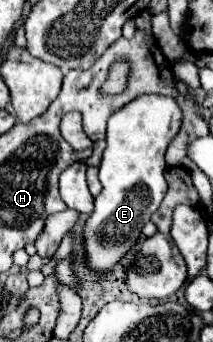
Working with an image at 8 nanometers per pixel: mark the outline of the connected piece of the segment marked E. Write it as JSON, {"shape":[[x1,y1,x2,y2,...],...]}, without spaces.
{"shape":[[143,96,133,102,129,102,125,108,117,110,109,122,107,122,107,148,103,152,103,160,99,166,99,180,103,184,101,194,95,198,95,208,85,220,83,226,83,254,87,268,105,278,113,272,113,268,119,264,119,260,143,238,141,228,151,220,151,214,159,208,165,192,165,150,171,140,171,136,177,134,181,122,181,110,171,98,161,96]]}

